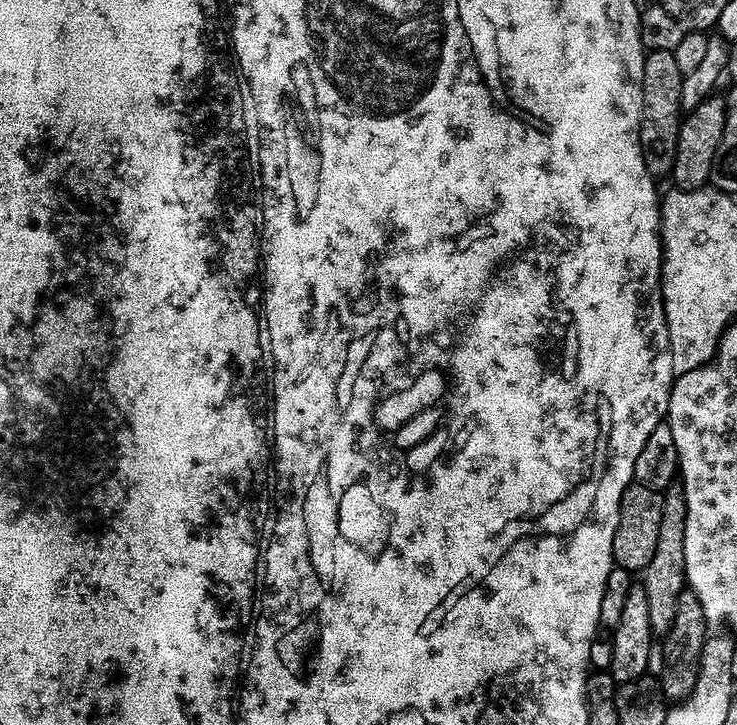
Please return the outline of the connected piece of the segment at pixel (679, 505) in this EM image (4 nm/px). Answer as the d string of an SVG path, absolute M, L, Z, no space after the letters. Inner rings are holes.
M679 483L668 485L662 496L662 518L658 526L658 546L654 546L654 558L642 569L642 587L646 594L646 606L650 610L650 626L657 637L668 635L671 623L674 622L675 610L679 596L686 590L686 550L684 549L684 490Z

